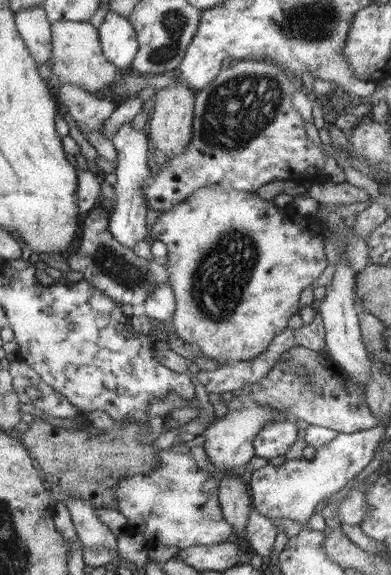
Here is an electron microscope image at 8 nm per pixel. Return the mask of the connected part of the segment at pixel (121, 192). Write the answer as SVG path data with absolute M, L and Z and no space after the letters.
M125 123L116 135L111 139L117 151L116 177L118 181L113 185L116 200L112 212L109 214L109 232L125 247L133 249L135 245L147 238L150 232L150 226L146 222L148 215L147 203L141 187L148 179L152 179L151 169L147 164L148 145L150 144L146 129L134 130L131 123Z

